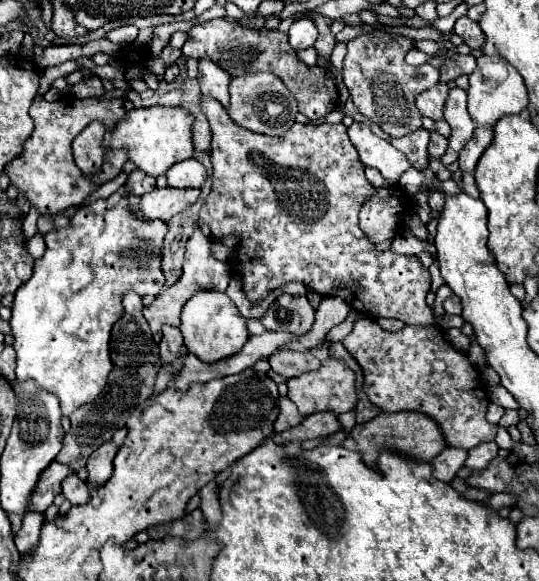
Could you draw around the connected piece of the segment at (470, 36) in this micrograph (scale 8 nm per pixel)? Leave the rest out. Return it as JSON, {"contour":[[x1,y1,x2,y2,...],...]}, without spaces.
{"contour":[[459,17,455,21,455,33,459,37,463,37,463,41,471,49,481,49,483,43,485,43,485,37,483,37,483,31,481,31,479,23,473,21,473,19,469,19,469,17]]}

